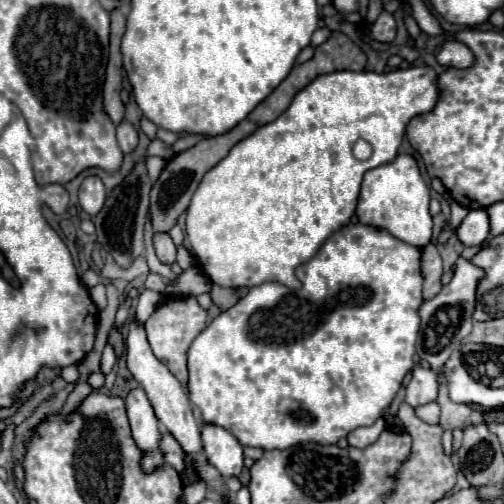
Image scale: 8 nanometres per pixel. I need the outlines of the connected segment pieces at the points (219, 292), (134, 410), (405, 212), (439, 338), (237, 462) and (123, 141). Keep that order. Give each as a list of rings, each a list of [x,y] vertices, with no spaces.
[[[214,284],[212,292],[210,292],[214,304],[220,306],[222,310],[228,310],[230,306],[234,306],[238,302],[238,298],[240,298],[238,294],[242,294],[242,292],[236,290],[236,288],[224,288],[224,286],[218,286],[218,284]]]
[[[134,388],[128,392],[126,408],[128,408],[130,426],[132,426],[132,436],[144,452],[142,468],[146,472],[152,472],[154,468],[164,464],[164,456],[160,454],[160,448],[158,448],[158,442],[160,442],[158,418],[142,388]]]
[[[398,154],[392,162],[364,174],[356,216],[360,222],[384,228],[396,238],[424,248],[432,238],[432,216],[428,212],[430,190],[422,180],[418,162],[410,154]]]
[[[460,256],[450,284],[446,284],[438,296],[434,296],[432,300],[428,300],[420,306],[422,324],[420,324],[420,332],[418,332],[416,352],[420,354],[422,360],[426,360],[430,364],[430,368],[434,372],[440,372],[444,368],[446,360],[460,346],[462,338],[466,338],[472,332],[472,312],[476,308],[476,288],[482,278],[484,278],[484,270]]]
[[[202,424],[202,442],[204,452],[212,466],[220,470],[224,478],[240,476],[244,464],[242,464],[242,446],[240,442],[222,426],[216,424]]]
[[[122,120],[116,126],[116,138],[118,138],[118,146],[124,152],[132,152],[136,148],[136,144],[138,144],[138,130],[134,128],[134,124]]]

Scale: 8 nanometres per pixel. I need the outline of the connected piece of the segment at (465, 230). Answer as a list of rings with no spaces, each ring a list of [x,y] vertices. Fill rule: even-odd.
[[[470,210],[458,226],[456,236],[462,246],[482,246],[484,240],[490,236],[490,222],[486,210]]]

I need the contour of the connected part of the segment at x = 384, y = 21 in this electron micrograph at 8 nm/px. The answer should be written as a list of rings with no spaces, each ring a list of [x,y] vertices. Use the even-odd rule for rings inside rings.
[[[382,10],[380,16],[378,16],[378,20],[370,26],[370,34],[378,42],[392,42],[394,36],[396,36],[395,17],[390,12]]]

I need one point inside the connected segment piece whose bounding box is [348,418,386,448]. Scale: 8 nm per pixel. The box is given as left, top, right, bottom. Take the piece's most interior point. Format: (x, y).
(361, 437)

